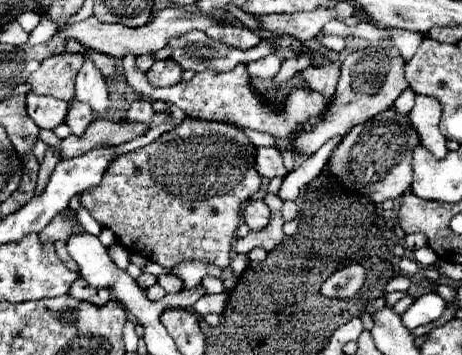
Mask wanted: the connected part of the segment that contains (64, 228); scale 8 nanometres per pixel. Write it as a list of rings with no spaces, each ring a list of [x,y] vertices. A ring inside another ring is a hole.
[[[67,207],[53,217],[53,221],[39,233],[39,237],[41,237],[41,241],[67,241],[73,233],[83,231],[84,228],[77,221],[77,211]]]

